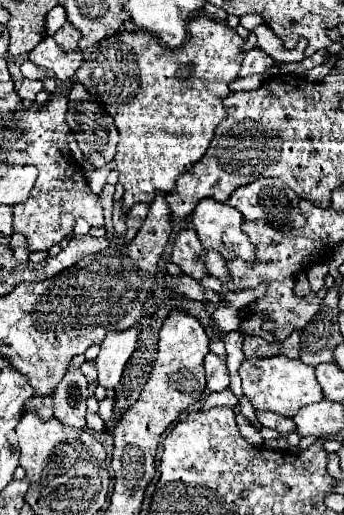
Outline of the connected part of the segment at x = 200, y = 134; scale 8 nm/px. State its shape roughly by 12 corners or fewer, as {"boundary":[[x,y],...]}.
{"boundary":[[102,39],[74,73],[120,133],[124,211],[170,193],[226,117],[244,39]]}

